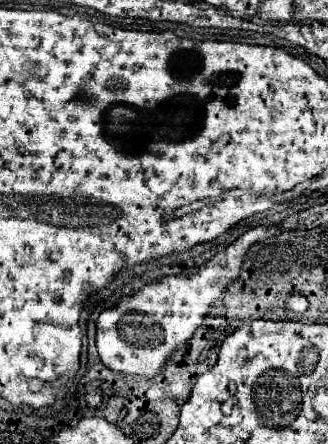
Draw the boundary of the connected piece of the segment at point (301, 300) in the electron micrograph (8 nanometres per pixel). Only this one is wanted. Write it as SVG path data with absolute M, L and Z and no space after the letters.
M301 294L291 296L291 298L287 300L287 308L293 310L293 312L299 312L299 314L303 314L303 312L307 310L307 306L309 306L309 302L307 302L307 298L301 296Z

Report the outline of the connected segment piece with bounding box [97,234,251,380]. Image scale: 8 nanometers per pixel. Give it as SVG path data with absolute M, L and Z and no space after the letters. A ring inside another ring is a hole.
M243 234L227 250L219 252L193 271L167 276L157 284L145 286L135 296L125 298L117 308L103 310L97 320L97 350L103 364L115 372L137 374L153 380L177 350L185 350L189 346L191 336L199 326L203 326L203 318L209 316L209 308L219 304L225 288L239 278L241 264L249 248L251 242Z

